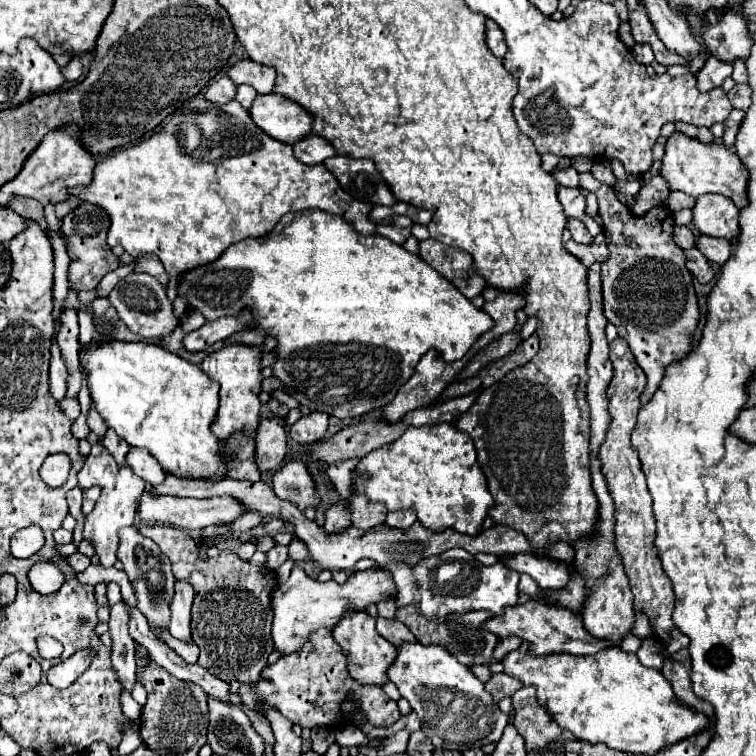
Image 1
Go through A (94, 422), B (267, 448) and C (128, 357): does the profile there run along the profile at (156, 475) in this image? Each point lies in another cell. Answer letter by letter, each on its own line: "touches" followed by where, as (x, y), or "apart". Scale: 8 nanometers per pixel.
A: apart
B: apart
C: touches (151, 455)

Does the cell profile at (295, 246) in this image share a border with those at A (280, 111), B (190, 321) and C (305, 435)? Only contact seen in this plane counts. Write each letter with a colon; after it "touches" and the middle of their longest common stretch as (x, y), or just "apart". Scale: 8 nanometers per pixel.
A: apart
B: touches (199, 312)
C: touches (321, 411)

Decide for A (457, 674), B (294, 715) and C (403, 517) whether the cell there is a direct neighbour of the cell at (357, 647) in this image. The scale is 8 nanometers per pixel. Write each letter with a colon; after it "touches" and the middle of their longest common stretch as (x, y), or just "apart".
A: touches (390, 664)
B: touches (347, 663)
C: apart

